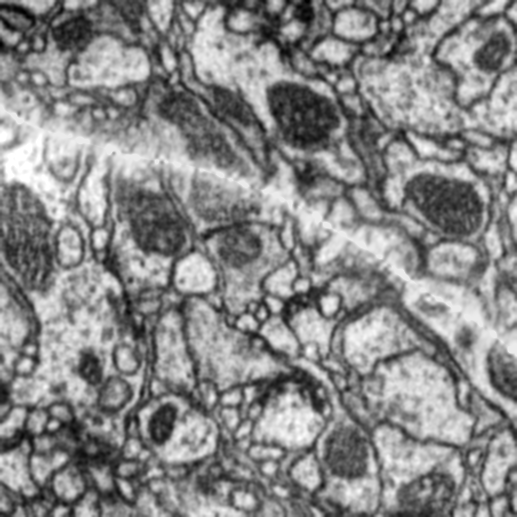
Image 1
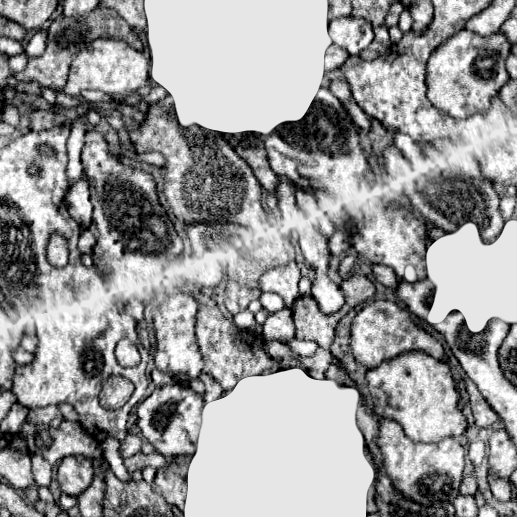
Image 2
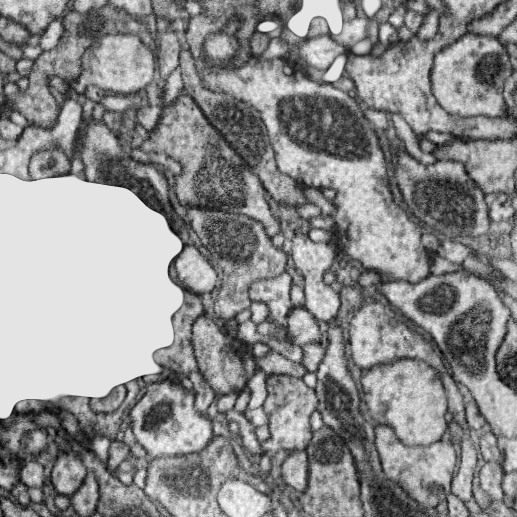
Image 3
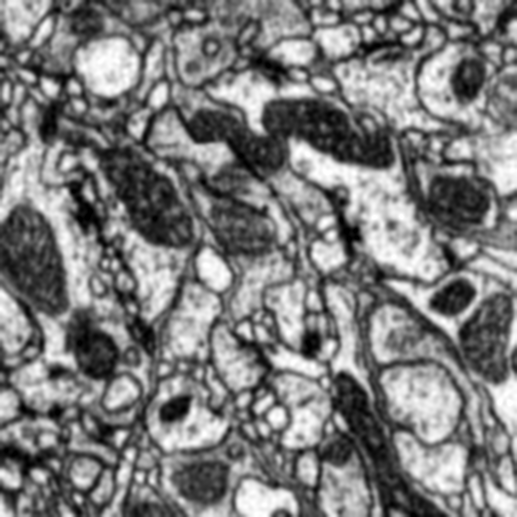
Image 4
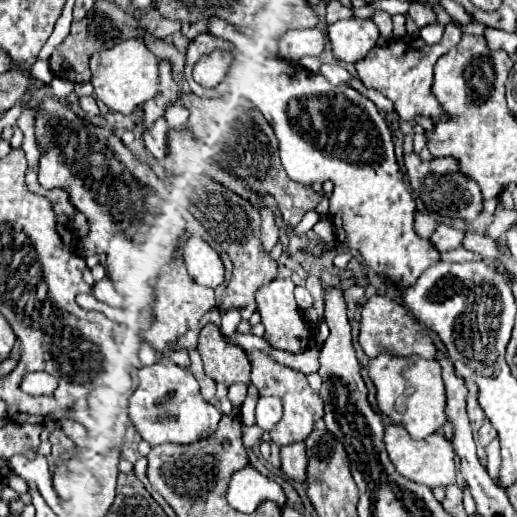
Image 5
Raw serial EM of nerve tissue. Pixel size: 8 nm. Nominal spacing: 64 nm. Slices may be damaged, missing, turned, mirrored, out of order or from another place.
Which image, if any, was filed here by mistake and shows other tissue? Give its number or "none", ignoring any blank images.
none

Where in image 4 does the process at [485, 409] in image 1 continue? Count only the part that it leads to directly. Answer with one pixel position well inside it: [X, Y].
[490, 421]

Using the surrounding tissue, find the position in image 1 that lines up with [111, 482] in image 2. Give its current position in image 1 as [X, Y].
[108, 488]

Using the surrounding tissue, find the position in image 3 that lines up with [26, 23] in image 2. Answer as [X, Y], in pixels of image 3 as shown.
[34, 20]

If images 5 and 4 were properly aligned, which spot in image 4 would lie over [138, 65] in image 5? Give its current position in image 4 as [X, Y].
[126, 58]

